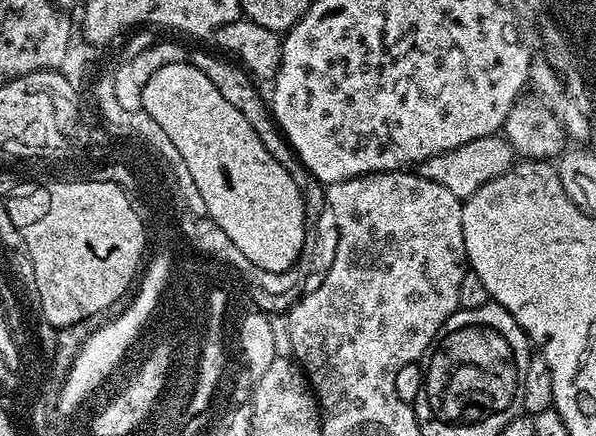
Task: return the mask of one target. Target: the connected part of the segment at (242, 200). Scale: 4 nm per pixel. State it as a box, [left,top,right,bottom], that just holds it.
[142,61,309,273]

